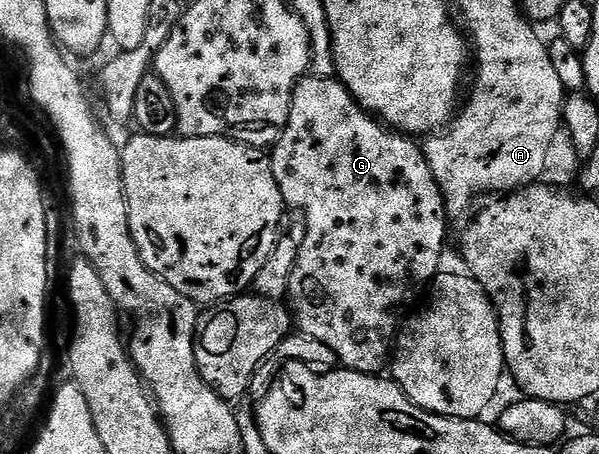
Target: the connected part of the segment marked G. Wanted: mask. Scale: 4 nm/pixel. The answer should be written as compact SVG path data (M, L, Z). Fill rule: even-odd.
M308 76L295 89L291 116L285 129L280 133L278 142L270 151L269 157L273 176L281 188L284 207L291 209L292 206L293 209L300 210L304 218L302 221L305 223L303 247L297 264L293 268L293 276L289 276L286 297L294 321L302 333L321 340L321 344L328 346L346 369L356 370L362 374L378 375L382 371L379 369L386 362L388 365L389 355L392 353L393 343L397 338L395 329L399 326L399 317L406 312L407 305L422 292L423 285L425 285L425 290L435 275L440 273L439 261L443 258L443 245L447 242L449 223L446 204L443 200L443 193L438 188L437 180L434 179L433 172L430 171L429 164L426 162L426 156L423 155L423 147L414 137L392 132L378 117L364 110L342 82L335 78Z

